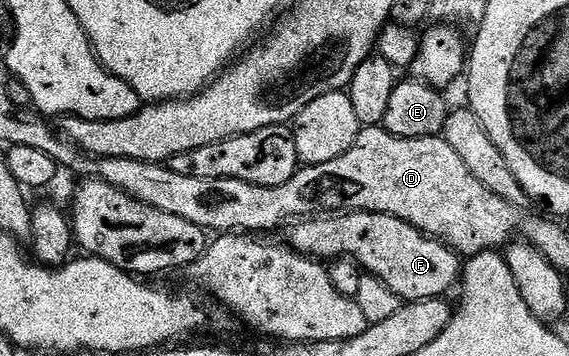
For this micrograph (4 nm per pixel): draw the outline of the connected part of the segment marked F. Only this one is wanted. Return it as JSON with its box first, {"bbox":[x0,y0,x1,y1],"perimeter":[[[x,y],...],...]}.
{"bbox":[288,210,463,302],"perimeter":[[[355,210],[337,212],[332,216],[317,216],[312,220],[301,220],[290,232],[288,245],[310,258],[332,260],[334,258],[354,258],[361,265],[366,275],[383,280],[391,292],[395,292],[405,302],[418,302],[428,298],[439,298],[448,295],[448,290],[458,285],[463,269],[462,259],[450,246],[431,238],[422,230],[416,230],[411,224],[399,220],[390,214],[372,214]]]}

